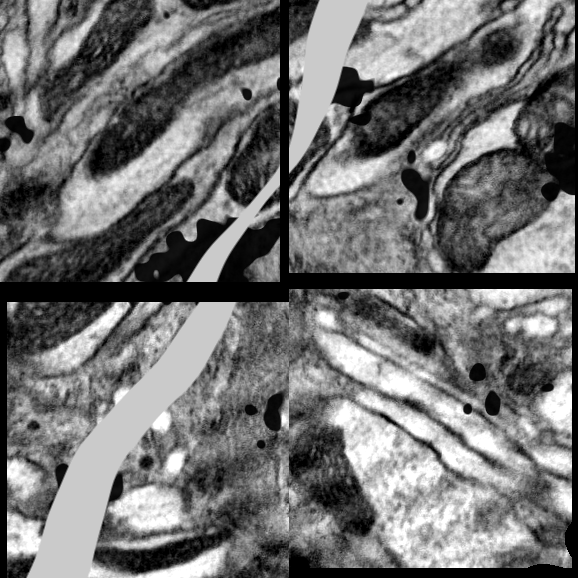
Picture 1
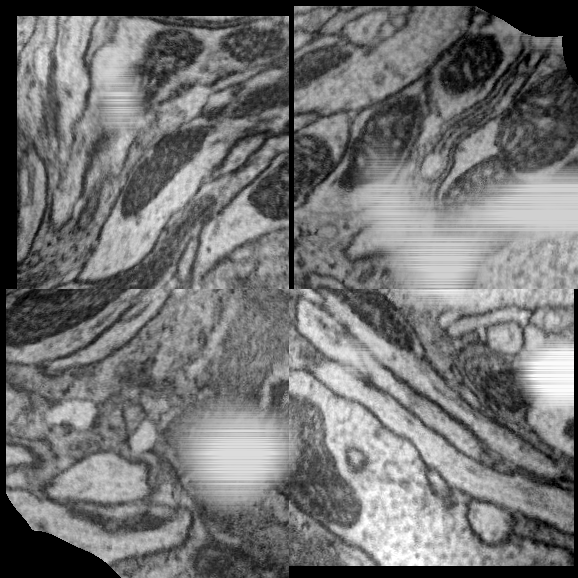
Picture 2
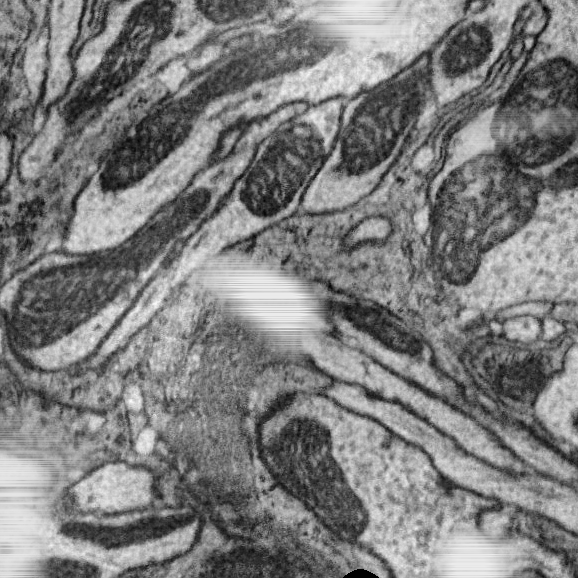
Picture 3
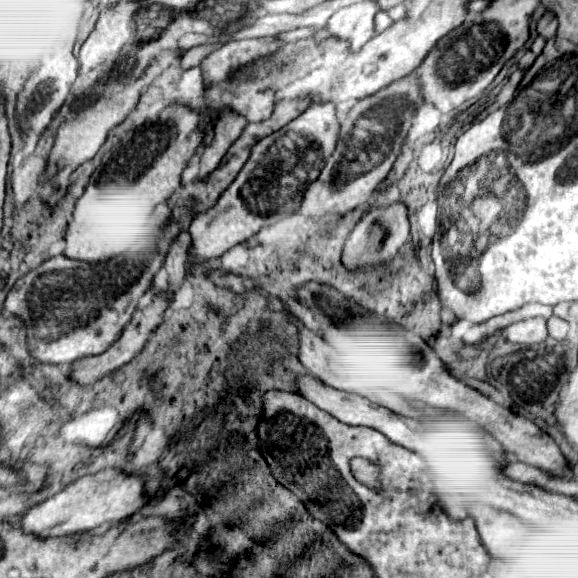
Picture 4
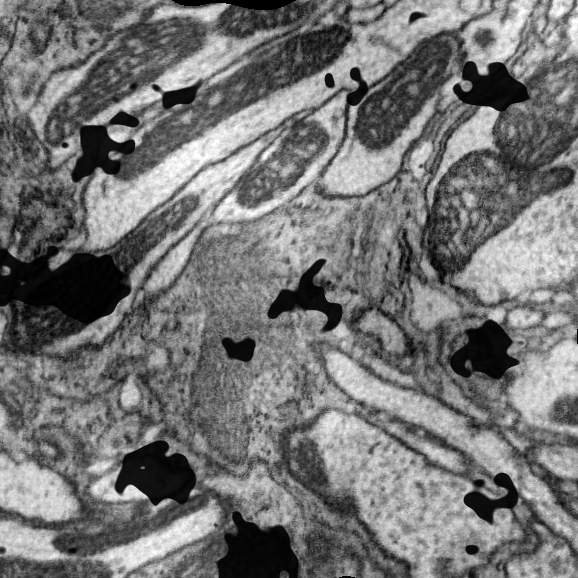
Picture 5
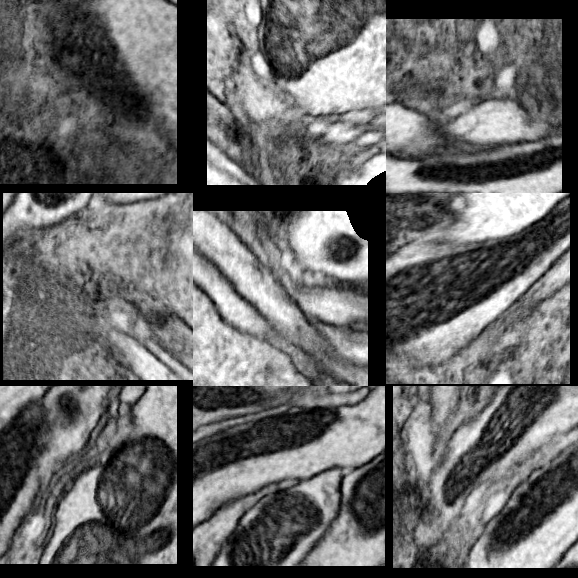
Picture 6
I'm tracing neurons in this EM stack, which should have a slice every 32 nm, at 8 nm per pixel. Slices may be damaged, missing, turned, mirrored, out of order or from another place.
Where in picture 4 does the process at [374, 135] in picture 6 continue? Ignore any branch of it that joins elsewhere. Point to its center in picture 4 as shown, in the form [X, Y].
[559, 329]

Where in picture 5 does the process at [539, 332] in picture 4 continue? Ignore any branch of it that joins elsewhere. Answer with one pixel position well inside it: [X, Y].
[519, 318]

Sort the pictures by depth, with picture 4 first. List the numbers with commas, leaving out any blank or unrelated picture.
4, 2, 3, 1, 6, 5

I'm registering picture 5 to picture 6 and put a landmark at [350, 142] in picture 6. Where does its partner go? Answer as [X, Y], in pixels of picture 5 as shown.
[532, 328]

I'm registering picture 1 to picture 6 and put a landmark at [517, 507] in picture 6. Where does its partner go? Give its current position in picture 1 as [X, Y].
[123, 124]

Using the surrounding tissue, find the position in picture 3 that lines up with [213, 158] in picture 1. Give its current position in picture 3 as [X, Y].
[229, 169]

